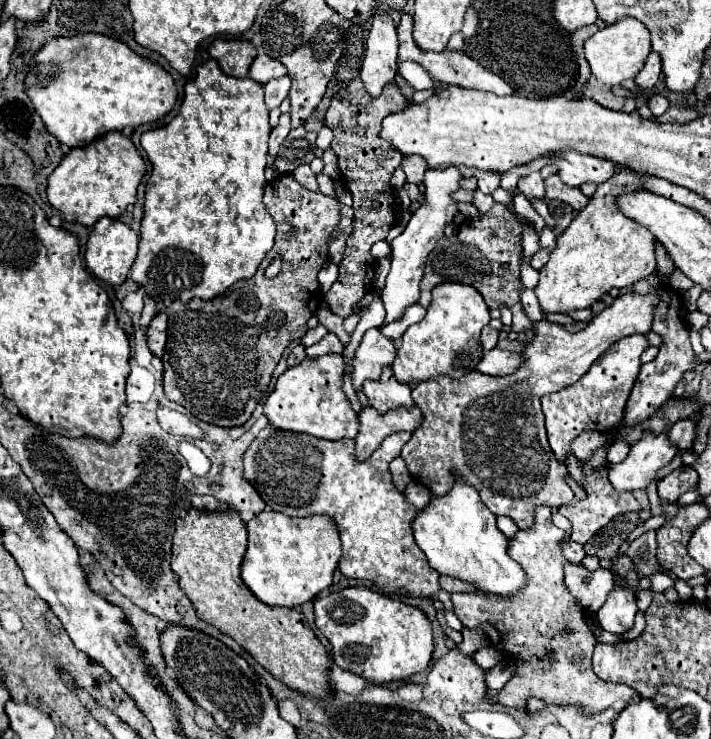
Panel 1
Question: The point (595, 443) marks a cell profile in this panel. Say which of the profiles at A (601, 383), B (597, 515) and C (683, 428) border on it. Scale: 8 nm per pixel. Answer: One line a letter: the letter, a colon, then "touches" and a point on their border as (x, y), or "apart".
A: touches (581, 433)
B: touches (594, 454)
C: apart

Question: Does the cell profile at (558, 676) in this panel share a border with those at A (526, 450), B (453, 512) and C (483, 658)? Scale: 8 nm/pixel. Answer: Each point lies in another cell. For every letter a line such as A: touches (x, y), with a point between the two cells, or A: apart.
A: touches (535, 516)
B: touches (518, 565)
C: touches (497, 651)

